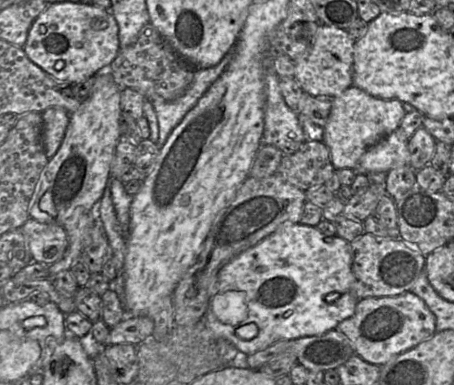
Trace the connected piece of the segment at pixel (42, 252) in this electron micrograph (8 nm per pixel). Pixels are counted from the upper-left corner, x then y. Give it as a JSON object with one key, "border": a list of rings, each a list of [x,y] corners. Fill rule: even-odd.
{"border":[[[29,217],[20,229],[27,238],[33,261],[53,264],[64,256],[68,235],[63,226]]]}

